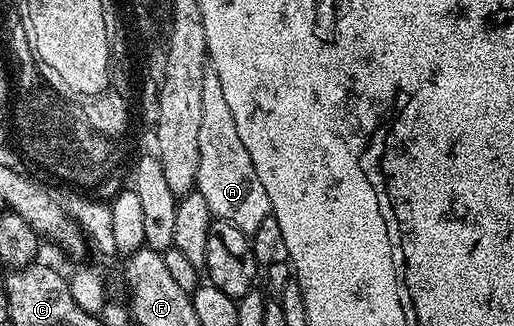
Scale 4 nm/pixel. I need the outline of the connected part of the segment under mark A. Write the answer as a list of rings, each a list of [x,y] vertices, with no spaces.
[[[209,66],[204,70],[204,87],[200,99],[200,166],[196,191],[204,194],[214,220],[223,220],[236,226],[236,230],[252,234],[260,222],[264,222],[264,218],[272,215],[268,194],[260,178],[256,178],[256,166],[252,166],[252,158],[248,158],[244,142],[240,142],[232,110],[220,86],[220,78],[216,78],[216,70]]]

